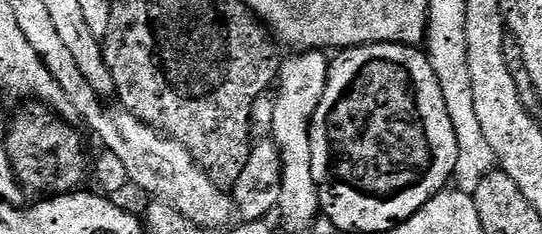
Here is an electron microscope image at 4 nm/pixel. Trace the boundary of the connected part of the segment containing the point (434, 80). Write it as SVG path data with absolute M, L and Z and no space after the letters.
M377 42L367 47L370 50L381 50L384 57L396 57L405 70L409 72L411 85L414 87L414 103L417 105L417 114L421 118L421 124L430 150L429 171L417 182L417 190L419 193L434 197L451 183L458 161L458 138L456 138L452 119L448 114L448 107L442 95L440 82L436 74L434 74L427 53L419 47L392 42Z

